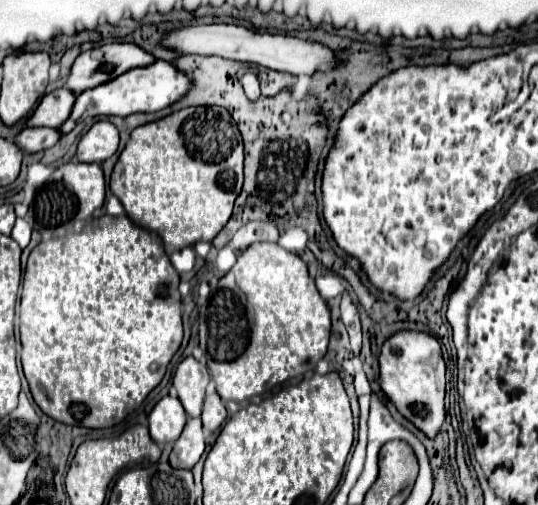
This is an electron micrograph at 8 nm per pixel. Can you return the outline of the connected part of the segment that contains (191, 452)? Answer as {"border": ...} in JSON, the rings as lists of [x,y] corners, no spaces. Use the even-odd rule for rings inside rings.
{"border":[[[190,418],[184,426],[182,436],[174,444],[170,452],[170,466],[174,468],[192,468],[204,452],[204,432],[202,422],[198,418]]]}

